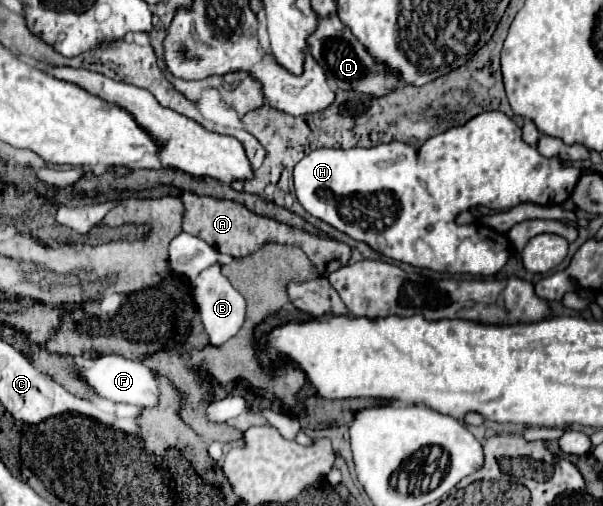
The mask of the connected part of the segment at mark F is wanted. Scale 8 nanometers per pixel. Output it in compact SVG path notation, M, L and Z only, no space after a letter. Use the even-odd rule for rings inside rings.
M95 354L91 360L85 360L83 364L79 364L77 372L83 376L89 388L101 398L107 398L111 402L135 404L139 408L157 404L157 378L155 378L157 372L153 372L141 362L127 360L115 354Z

